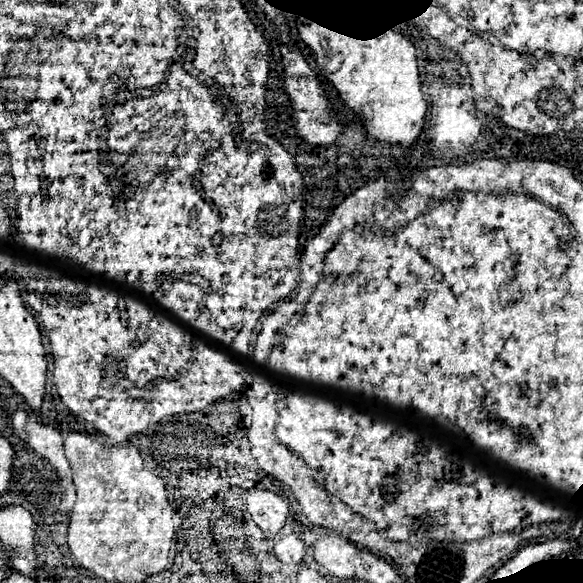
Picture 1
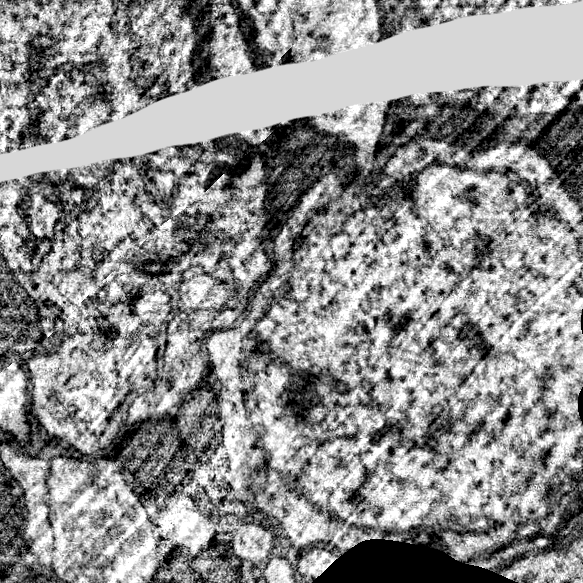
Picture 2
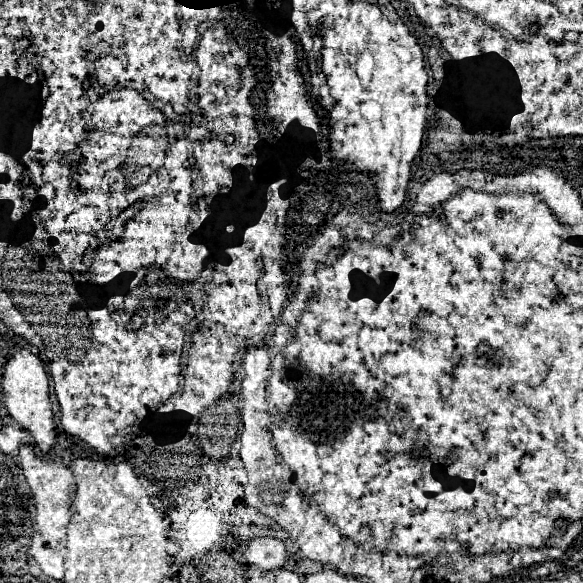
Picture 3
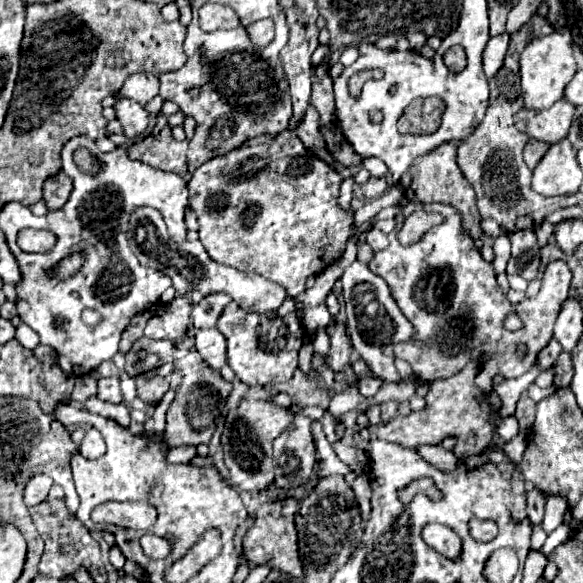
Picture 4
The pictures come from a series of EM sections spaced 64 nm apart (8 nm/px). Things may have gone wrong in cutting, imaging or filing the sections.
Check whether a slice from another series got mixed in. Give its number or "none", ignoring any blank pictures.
4

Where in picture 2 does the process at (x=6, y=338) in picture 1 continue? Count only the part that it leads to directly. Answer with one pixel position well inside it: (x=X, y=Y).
(x=0, y=382)

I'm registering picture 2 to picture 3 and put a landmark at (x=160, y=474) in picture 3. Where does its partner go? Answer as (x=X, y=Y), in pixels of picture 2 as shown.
(x=145, y=470)

